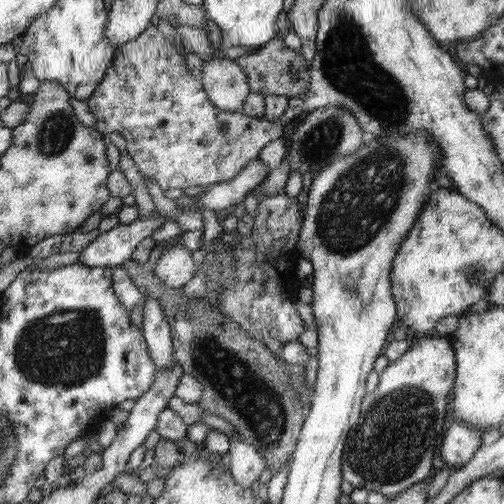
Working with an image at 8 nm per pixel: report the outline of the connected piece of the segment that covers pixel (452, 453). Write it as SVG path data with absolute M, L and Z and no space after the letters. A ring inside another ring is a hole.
M454 421L444 434L443 443L440 449L441 459L452 468L459 468L465 465L473 454L479 449L482 442L482 431Z

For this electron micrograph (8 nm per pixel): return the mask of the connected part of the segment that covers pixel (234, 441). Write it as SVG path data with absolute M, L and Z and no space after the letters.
M239 436L228 437L230 442L227 461L230 475L242 488L257 485L257 481L266 468L266 459L258 452L258 449L241 440Z

